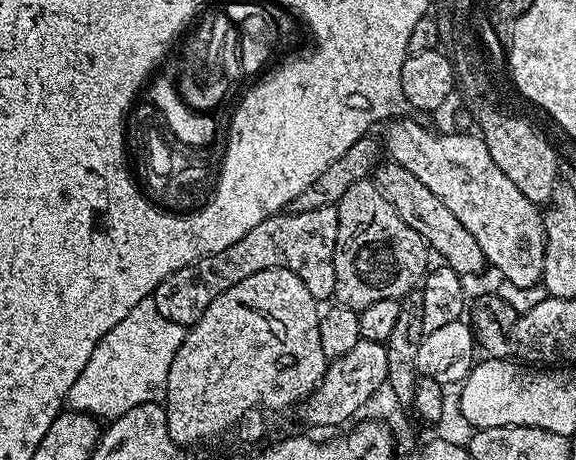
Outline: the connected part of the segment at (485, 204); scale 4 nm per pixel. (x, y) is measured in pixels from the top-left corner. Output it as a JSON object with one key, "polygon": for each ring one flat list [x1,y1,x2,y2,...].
{"polygon":[[392,119,386,125,387,133,381,136,386,155,388,152,394,163,405,166,409,174,414,174,445,202,457,222,477,238,484,261,490,267,492,264,507,284,518,288,538,285,543,278,547,249,543,212,497,167,483,137,438,136,415,120,398,119]]}

